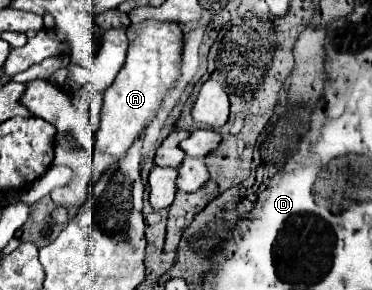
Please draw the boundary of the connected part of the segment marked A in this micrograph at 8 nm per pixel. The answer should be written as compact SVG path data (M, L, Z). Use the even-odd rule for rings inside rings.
M143 21L137 25L131 25L127 29L129 37L129 51L127 61L111 87L103 93L103 109L101 109L101 125L97 131L97 147L93 155L93 173L91 183L97 183L101 179L101 173L109 169L109 165L115 165L133 141L139 139L147 131L147 127L159 117L163 111L165 97L175 87L175 83L181 77L181 65L183 65L183 29L175 21Z

